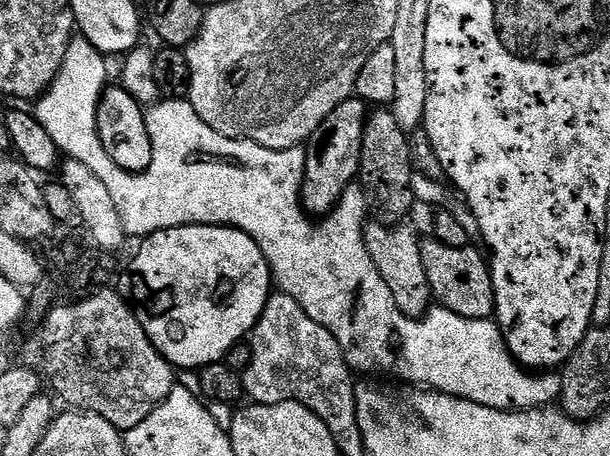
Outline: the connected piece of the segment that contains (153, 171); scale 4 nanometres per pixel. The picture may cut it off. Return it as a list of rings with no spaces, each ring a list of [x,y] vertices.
[[[72,43],[57,79],[38,98],[33,112],[41,127],[49,131],[60,154],[85,163],[85,167],[89,167],[89,171],[93,171],[93,175],[97,175],[97,179],[109,187],[109,195],[115,197],[117,211],[121,215],[123,230],[132,238],[142,239],[150,233],[182,225],[226,225],[229,229],[240,229],[254,239],[257,247],[261,247],[271,268],[274,284],[297,299],[297,303],[305,307],[305,315],[309,315],[309,319],[321,323],[321,327],[334,335],[352,370],[392,373],[408,386],[433,389],[437,393],[467,399],[479,403],[481,407],[493,407],[506,413],[551,407],[559,401],[563,390],[562,376],[555,371],[524,369],[508,351],[503,333],[494,320],[465,319],[442,307],[432,308],[422,319],[403,314],[389,287],[385,287],[385,279],[381,279],[367,250],[365,226],[369,221],[369,202],[362,185],[353,183],[348,187],[335,210],[316,223],[301,204],[303,176],[307,166],[307,155],[302,148],[266,149],[252,141],[226,137],[213,131],[213,127],[209,127],[209,123],[197,115],[190,100],[163,99],[150,106],[145,113],[147,130],[153,143],[153,163],[149,163],[145,173],[126,173],[117,167],[117,163],[109,159],[97,131],[101,96],[99,73],[95,69],[82,69],[79,66],[82,61],[79,45]]]

